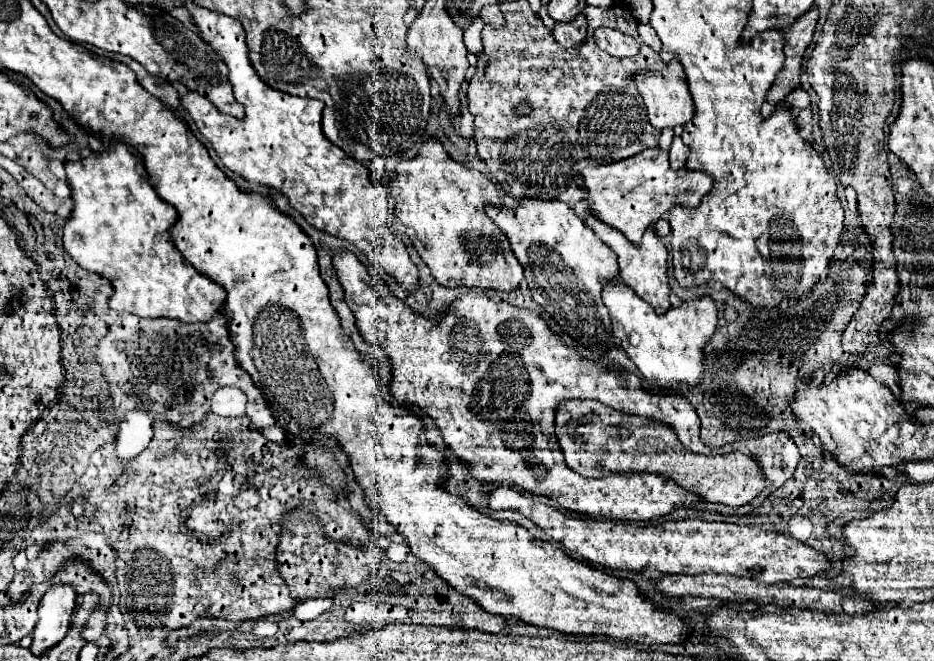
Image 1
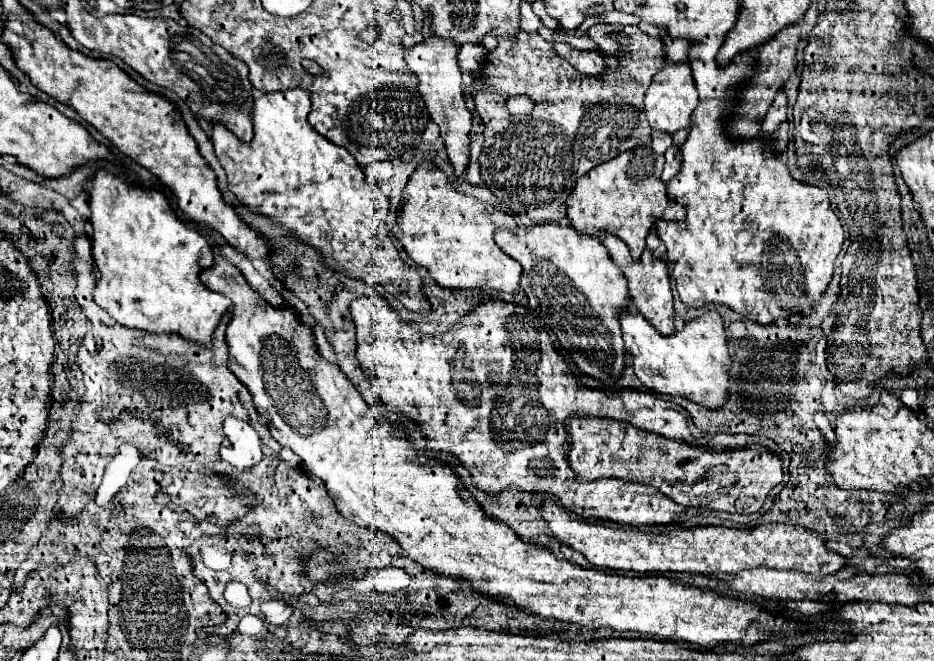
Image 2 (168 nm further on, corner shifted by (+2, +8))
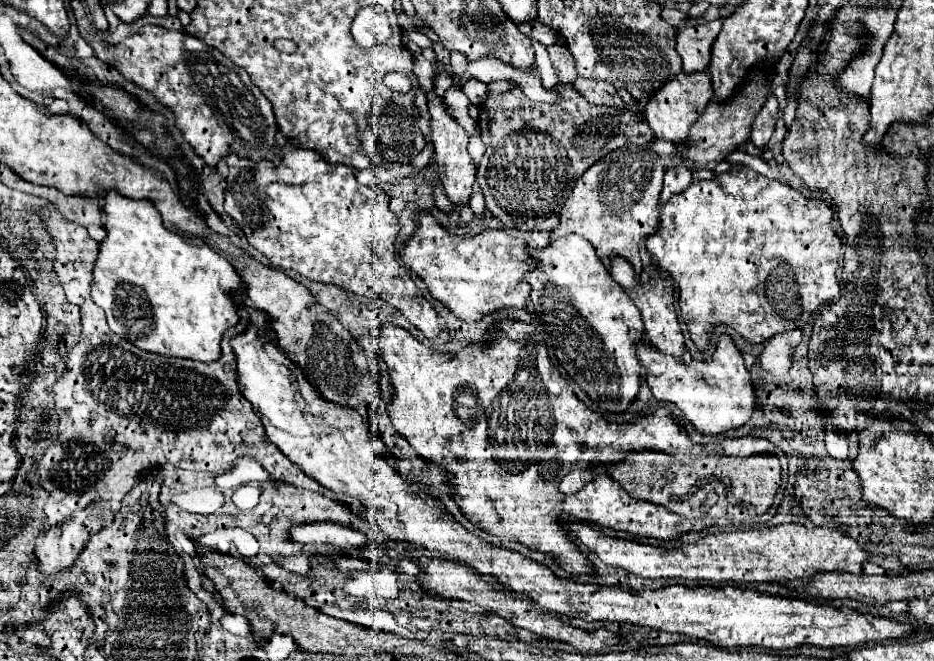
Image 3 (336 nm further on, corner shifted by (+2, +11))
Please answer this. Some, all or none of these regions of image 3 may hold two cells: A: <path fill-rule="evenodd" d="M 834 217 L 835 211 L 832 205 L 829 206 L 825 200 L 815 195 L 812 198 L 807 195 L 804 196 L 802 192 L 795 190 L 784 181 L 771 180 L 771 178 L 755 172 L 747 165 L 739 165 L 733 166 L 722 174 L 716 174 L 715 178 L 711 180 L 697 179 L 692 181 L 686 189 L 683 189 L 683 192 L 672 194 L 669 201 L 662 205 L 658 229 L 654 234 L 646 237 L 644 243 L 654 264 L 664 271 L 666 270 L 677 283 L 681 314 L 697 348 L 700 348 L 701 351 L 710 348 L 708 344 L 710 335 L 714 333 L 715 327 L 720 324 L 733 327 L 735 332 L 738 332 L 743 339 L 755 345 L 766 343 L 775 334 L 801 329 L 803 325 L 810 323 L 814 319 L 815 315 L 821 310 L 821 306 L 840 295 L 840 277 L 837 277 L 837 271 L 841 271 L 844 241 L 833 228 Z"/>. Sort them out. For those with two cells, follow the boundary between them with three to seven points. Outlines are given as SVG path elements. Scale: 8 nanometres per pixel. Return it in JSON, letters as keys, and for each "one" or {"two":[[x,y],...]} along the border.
{"A":"one"}

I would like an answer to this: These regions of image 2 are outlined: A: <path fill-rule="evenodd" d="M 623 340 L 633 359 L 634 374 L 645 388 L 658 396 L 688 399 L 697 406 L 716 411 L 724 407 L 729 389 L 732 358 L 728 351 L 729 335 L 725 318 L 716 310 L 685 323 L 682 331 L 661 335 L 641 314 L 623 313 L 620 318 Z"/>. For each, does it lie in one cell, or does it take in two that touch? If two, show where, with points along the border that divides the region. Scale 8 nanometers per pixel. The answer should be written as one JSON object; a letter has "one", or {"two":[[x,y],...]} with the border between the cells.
{"A":"one"}

